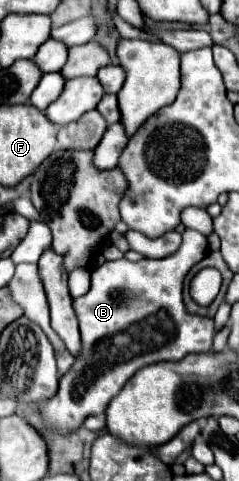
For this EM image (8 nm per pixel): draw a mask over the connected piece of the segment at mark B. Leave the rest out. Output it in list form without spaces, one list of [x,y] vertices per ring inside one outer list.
[[[185,229],[181,247],[169,257],[143,258],[137,262],[123,257],[105,261],[91,271],[91,289],[73,301],[81,331],[81,353],[75,357],[71,369],[61,375],[57,395],[39,409],[47,429],[69,435],[89,415],[103,415],[109,401],[137,369],[161,361],[179,361],[185,355],[207,353],[211,349],[215,335],[213,319],[189,315],[181,299],[185,275],[205,255],[207,237]]]

